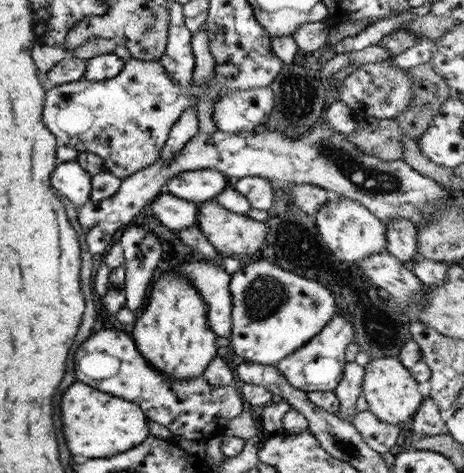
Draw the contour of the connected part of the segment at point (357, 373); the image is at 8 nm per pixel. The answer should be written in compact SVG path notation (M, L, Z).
M354 361L347 362L344 366L341 380L333 391L339 403L337 417L341 421L350 421L355 412L357 398L362 395L362 382L364 367Z

